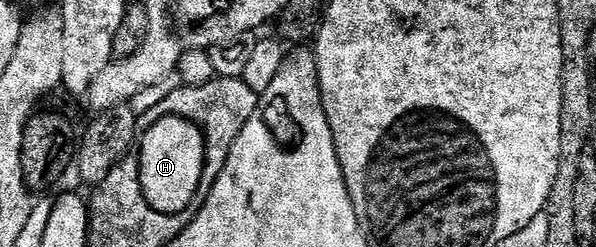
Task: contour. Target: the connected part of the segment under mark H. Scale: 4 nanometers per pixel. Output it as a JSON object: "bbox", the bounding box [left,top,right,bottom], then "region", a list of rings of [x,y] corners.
{"bbox":[138,116,205,214],"region":[[[164,116],[141,135],[138,155],[139,182],[146,202],[160,214],[189,211],[204,173],[205,142],[200,128],[180,116]]]}

